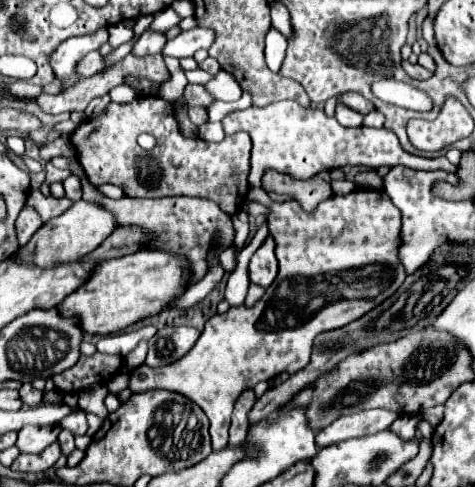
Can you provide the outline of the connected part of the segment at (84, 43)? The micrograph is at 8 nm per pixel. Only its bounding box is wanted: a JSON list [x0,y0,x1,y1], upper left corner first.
[49,28,109,91]

